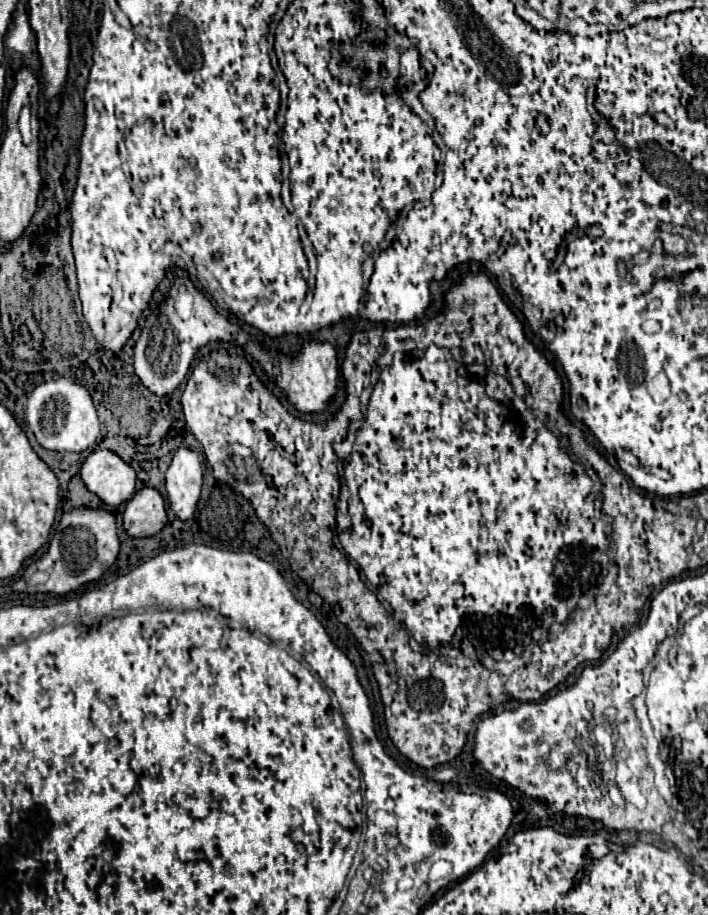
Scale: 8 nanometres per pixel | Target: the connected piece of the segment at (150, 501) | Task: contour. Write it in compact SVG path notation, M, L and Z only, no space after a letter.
M142 487L126 503L122 515L124 527L132 537L156 535L168 521L164 497L154 487Z

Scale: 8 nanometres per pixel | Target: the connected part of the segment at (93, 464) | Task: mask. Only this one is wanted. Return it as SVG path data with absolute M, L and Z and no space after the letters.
M110 449L92 451L82 463L80 477L92 493L114 507L128 501L136 487L136 471Z

